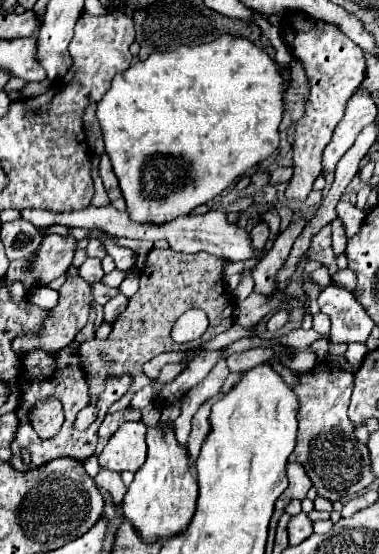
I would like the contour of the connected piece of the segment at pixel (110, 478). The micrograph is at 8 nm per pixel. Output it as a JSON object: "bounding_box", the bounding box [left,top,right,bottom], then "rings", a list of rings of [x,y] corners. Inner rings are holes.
{"bounding_box":[95,470,127,504],"rings":[[[101,470],[97,476],[95,476],[95,484],[99,488],[105,488],[113,500],[113,504],[121,504],[125,494],[127,494],[127,486],[123,484],[121,476],[115,474],[115,472],[109,472],[109,470]]]}

